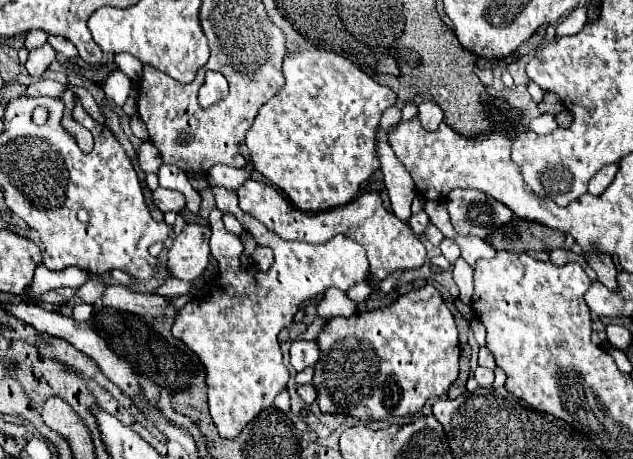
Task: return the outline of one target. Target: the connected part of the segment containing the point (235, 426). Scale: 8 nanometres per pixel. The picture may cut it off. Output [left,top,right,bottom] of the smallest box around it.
[172,187,370,437]

